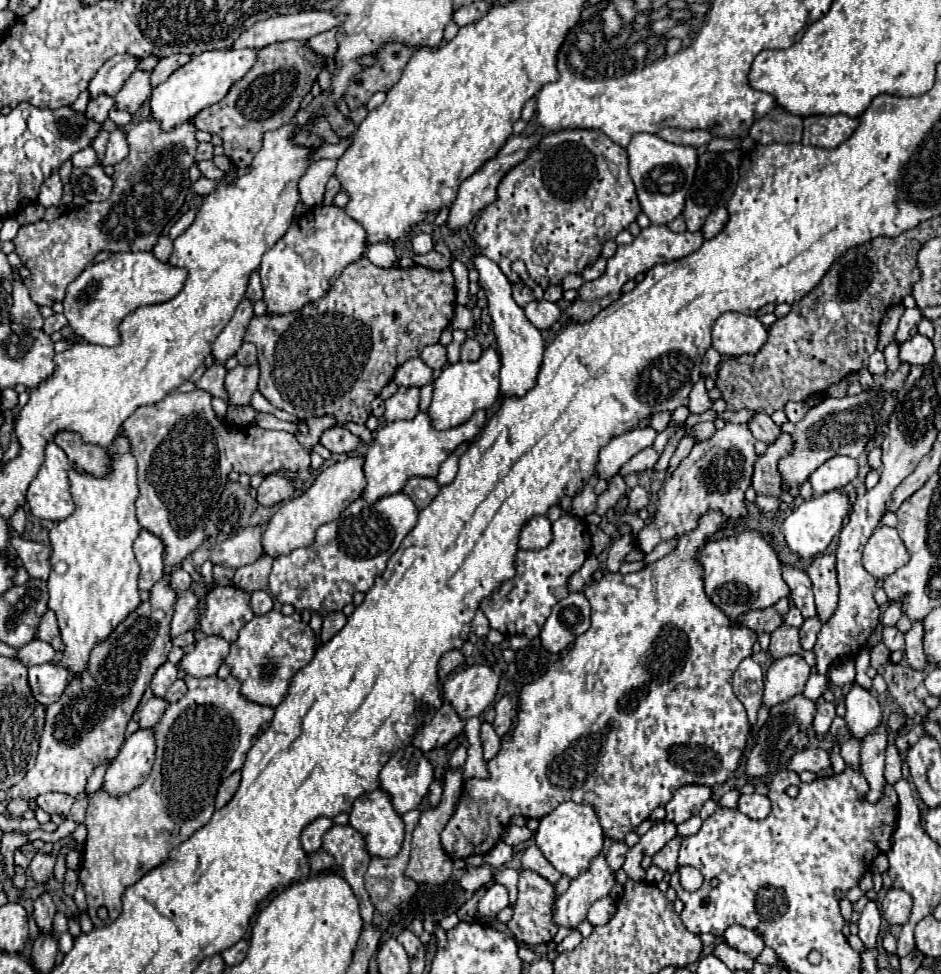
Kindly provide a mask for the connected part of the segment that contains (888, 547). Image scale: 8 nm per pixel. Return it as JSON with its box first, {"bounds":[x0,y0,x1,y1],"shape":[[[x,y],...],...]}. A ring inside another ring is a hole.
{"bounds":[863,526,907,578],"shape":[[[879,526],[863,548],[863,566],[875,578],[887,578],[907,562],[907,548],[903,546],[897,530],[889,526]]]}

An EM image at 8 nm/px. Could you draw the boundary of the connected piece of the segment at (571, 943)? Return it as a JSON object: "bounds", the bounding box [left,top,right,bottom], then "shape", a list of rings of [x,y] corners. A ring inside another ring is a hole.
{"bounds":[555,930,583,952],"shape":[[[573,930],[561,944],[557,944],[555,946],[555,952],[565,952],[565,950],[573,950],[577,944],[579,944],[579,940],[581,940],[583,936],[581,936],[581,932],[579,930]]]}

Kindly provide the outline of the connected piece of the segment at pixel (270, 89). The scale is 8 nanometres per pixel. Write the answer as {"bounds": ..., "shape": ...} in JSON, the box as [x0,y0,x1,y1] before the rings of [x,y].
{"bounds":[193,40,321,168],"shape":[[[287,40],[281,44],[271,44],[269,48],[261,48],[253,68],[233,84],[221,102],[205,108],[205,112],[199,112],[193,118],[193,124],[199,130],[219,134],[223,138],[225,156],[237,168],[247,168],[257,148],[261,148],[263,134],[267,130],[281,128],[295,116],[303,96],[311,92],[319,70],[321,60],[317,60],[317,56],[305,48],[305,42]]]}

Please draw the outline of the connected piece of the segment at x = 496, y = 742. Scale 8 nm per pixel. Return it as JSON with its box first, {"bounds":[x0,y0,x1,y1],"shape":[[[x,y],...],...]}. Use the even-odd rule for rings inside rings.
{"bounds":[481,722,501,760],"shape":[[[483,722],[483,726],[481,726],[481,742],[483,742],[485,760],[495,758],[499,748],[501,748],[501,738],[495,734],[495,730],[493,730],[493,726],[489,722]]]}

